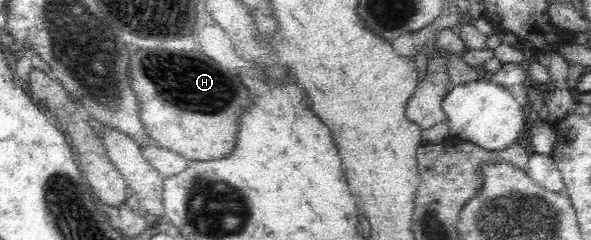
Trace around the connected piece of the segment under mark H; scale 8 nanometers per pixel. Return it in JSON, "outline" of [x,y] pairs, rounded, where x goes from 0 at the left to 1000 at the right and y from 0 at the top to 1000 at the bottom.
{"outline":[[[234,208],[220,242],[223,375],[235,417],[235,479],[262,600],[298,633],[320,671],[354,671],[382,658],[403,592],[404,492],[428,429],[423,379],[399,304],[369,271],[365,250],[338,217],[311,208]]]}

